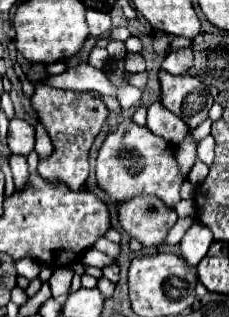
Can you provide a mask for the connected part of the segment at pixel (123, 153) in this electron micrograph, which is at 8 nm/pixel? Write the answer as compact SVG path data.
M124 120L112 134L108 134L98 150L96 184L116 206L138 194L154 194L174 210L180 202L182 182L184 176L176 162L176 148L152 134L146 126L136 126L132 120Z

